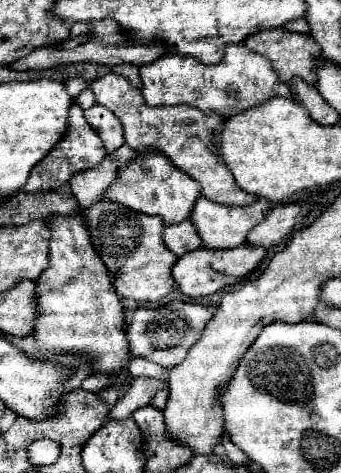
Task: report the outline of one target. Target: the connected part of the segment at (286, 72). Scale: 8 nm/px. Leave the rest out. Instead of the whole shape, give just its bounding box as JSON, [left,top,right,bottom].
[243,29,323,83]

